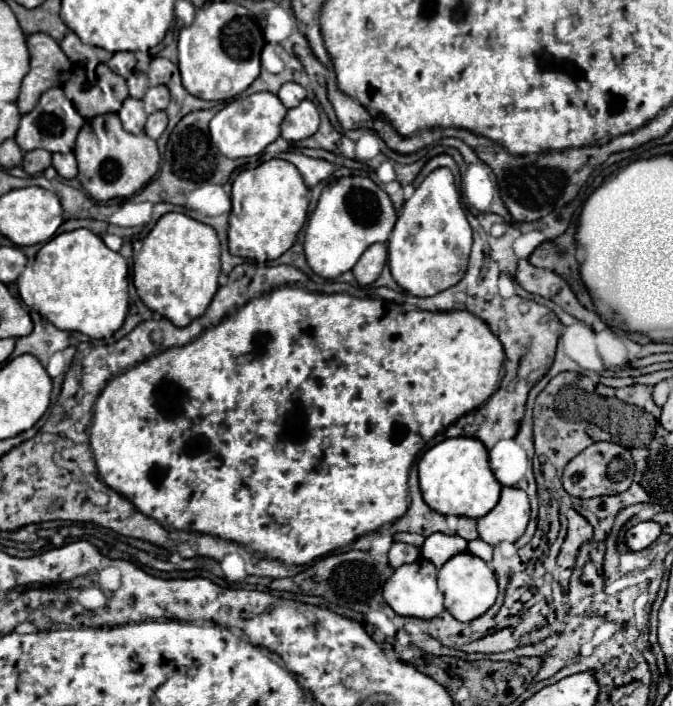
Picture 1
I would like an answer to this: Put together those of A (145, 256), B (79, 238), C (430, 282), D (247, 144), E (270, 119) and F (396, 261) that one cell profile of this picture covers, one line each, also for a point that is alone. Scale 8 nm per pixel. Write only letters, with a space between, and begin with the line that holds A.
A
B
C F
D E

